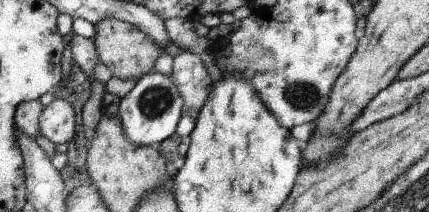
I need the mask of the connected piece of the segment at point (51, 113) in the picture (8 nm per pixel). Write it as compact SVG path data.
M59 96L55 100L43 108L39 118L40 133L47 137L49 141L56 145L59 143L70 143L75 137L76 123L75 123L75 99L66 100Z

